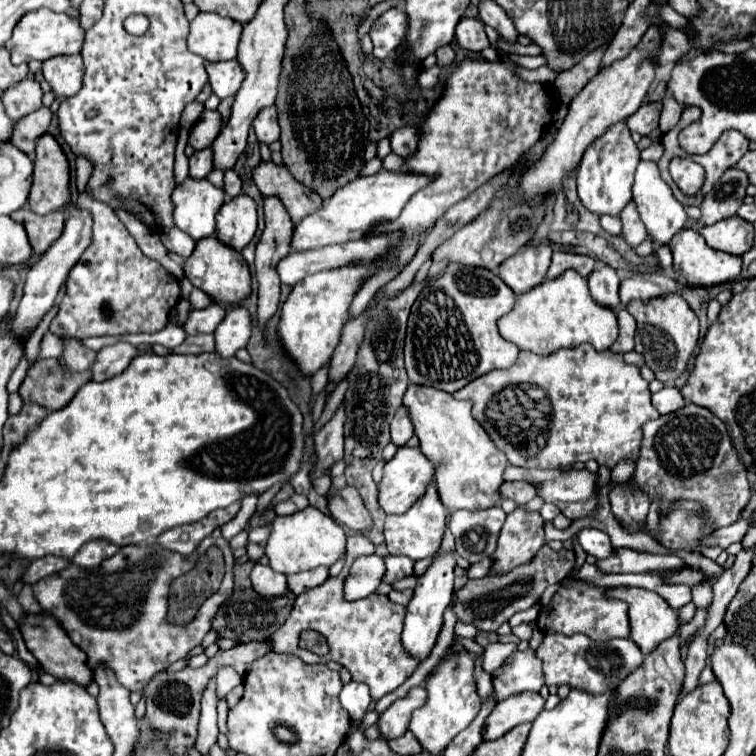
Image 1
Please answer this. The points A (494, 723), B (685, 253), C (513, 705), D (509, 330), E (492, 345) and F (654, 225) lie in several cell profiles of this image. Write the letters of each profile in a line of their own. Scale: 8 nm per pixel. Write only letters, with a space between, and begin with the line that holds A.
A C
B
D
E
F

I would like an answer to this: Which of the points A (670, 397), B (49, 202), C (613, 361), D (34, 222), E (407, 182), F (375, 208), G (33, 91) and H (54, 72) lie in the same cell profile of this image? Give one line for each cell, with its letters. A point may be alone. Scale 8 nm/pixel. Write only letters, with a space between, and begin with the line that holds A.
A
B
C
D
E F
G
H

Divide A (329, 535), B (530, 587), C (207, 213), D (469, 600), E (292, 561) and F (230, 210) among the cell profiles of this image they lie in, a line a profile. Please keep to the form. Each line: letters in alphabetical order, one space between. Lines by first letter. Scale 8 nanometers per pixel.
A E
B D
C
F

